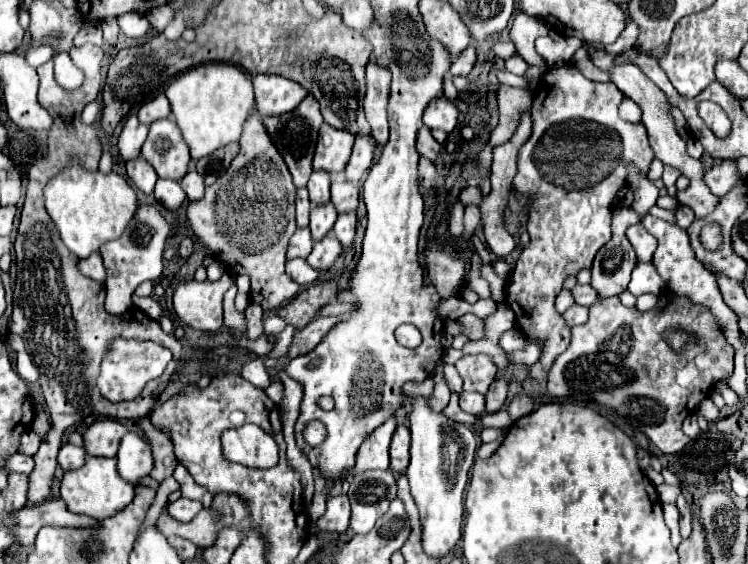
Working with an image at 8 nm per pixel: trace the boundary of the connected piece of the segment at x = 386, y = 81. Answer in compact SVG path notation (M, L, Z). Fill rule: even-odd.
M367 64L367 94L365 94L365 116L371 124L371 136L377 146L385 146L389 138L387 104L389 104L391 74L387 68Z

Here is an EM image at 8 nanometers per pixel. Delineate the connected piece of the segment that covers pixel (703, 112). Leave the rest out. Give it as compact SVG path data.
M701 102L699 104L699 116L705 120L705 124L715 132L715 136L725 138L729 134L731 122L727 118L727 114L713 102Z

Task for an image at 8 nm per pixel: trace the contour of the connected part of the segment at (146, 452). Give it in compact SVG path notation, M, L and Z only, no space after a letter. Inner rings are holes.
M127 432L121 438L121 446L117 452L117 470L123 480L137 484L143 476L147 476L153 468L153 456L149 442L135 432Z

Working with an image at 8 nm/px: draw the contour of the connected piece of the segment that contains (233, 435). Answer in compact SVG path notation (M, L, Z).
M255 424L225 430L221 434L223 456L249 468L271 468L279 460L279 448L270 434Z

